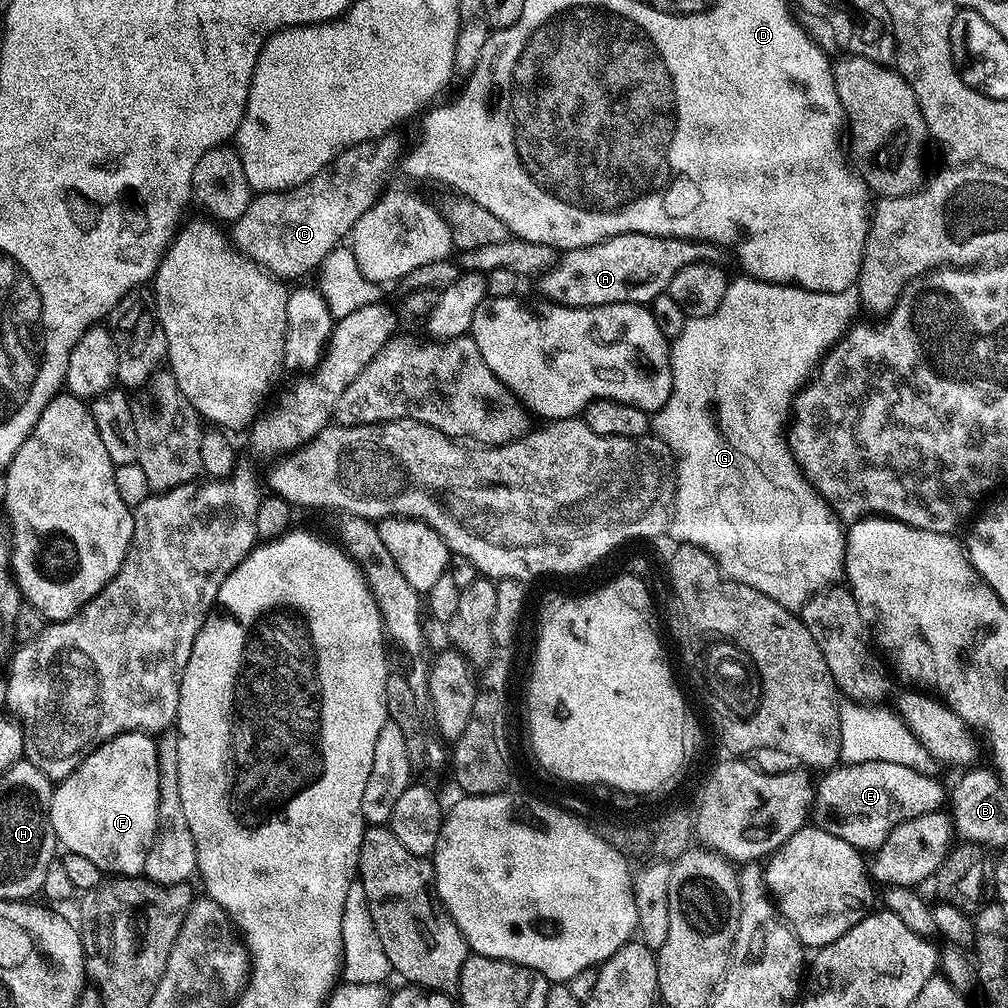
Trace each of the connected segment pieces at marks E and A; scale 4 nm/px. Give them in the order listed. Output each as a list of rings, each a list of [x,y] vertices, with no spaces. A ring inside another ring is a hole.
[[[862,762],[837,766],[823,776],[824,781],[819,781],[816,792],[815,815],[824,816],[822,827],[827,832],[861,850],[880,848],[882,842],[890,838],[890,834],[899,824],[910,818],[918,818],[922,814],[939,812],[946,804],[946,788],[939,784],[936,776],[927,776],[918,770],[910,770],[910,766],[898,766],[898,762]]]
[[[627,232],[612,236],[586,248],[565,251],[557,265],[539,281],[551,303],[565,308],[597,308],[603,304],[651,305],[654,298],[665,295],[670,278],[682,266],[712,262],[717,245],[699,240],[682,240],[678,236],[651,236]]]

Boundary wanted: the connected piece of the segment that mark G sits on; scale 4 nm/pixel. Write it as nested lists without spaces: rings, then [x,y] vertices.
[[[743,278],[744,280],[733,279],[726,290],[726,298],[722,298],[722,302],[718,302],[718,310],[714,310],[714,314],[706,314],[702,318],[688,318],[685,319],[684,329],[682,334],[674,341],[671,341],[670,351],[672,354],[672,396],[666,402],[666,406],[662,406],[651,417],[650,428],[654,433],[656,439],[668,445],[669,450],[673,456],[676,457],[676,505],[672,508],[672,518],[670,521],[670,536],[673,536],[673,541],[682,544],[693,544],[701,548],[703,552],[709,552],[716,564],[720,567],[721,573],[727,579],[737,580],[746,586],[750,586],[754,590],[758,590],[762,594],[766,594],[766,598],[774,598],[774,602],[778,602],[778,606],[786,606],[793,610],[803,609],[804,604],[807,603],[812,596],[817,596],[819,592],[825,592],[826,589],[839,585],[845,579],[844,575],[844,550],[846,547],[846,536],[841,530],[841,521],[838,519],[835,512],[828,507],[828,503],[822,497],[816,494],[816,489],[809,484],[808,479],[805,478],[804,473],[801,472],[800,467],[796,465],[796,460],[792,457],[792,452],[788,449],[788,441],[783,430],[786,426],[786,417],[790,412],[790,405],[792,397],[800,390],[801,386],[811,377],[814,369],[819,365],[823,355],[848,331],[850,325],[857,319],[856,311],[861,311],[862,305],[860,303],[860,293],[856,290],[849,290],[847,292],[811,292],[805,288],[798,288],[794,284],[771,284],[765,280],[754,280],[751,278]]]

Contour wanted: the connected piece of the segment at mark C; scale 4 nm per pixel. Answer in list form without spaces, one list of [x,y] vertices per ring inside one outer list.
[[[396,134],[382,136],[378,140],[367,140],[365,144],[356,144],[337,154],[327,170],[287,192],[262,192],[253,195],[250,206],[246,206],[246,214],[242,214],[242,218],[231,225],[231,239],[244,255],[285,282],[291,282],[295,276],[304,276],[307,272],[315,273],[326,254],[333,252],[343,241],[340,239],[343,236],[345,239],[351,233],[358,218],[362,218],[362,214],[366,214],[366,210],[370,210],[380,199],[386,188],[384,179],[391,174],[395,164],[397,167],[401,156],[402,148],[400,152],[400,140]]]

